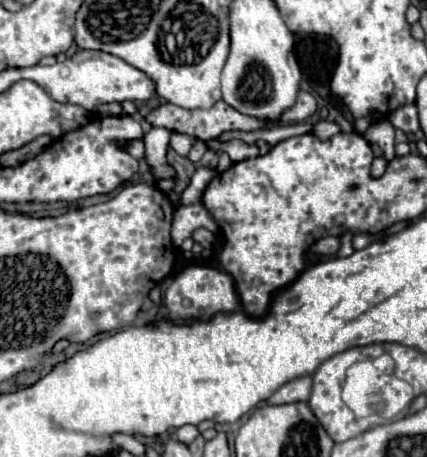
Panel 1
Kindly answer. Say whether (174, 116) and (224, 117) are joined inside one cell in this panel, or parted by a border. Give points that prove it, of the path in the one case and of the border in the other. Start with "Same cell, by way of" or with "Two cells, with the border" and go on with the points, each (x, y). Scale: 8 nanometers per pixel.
Same cell, by way of (180, 112), (185, 123), (196, 117), (211, 114)

